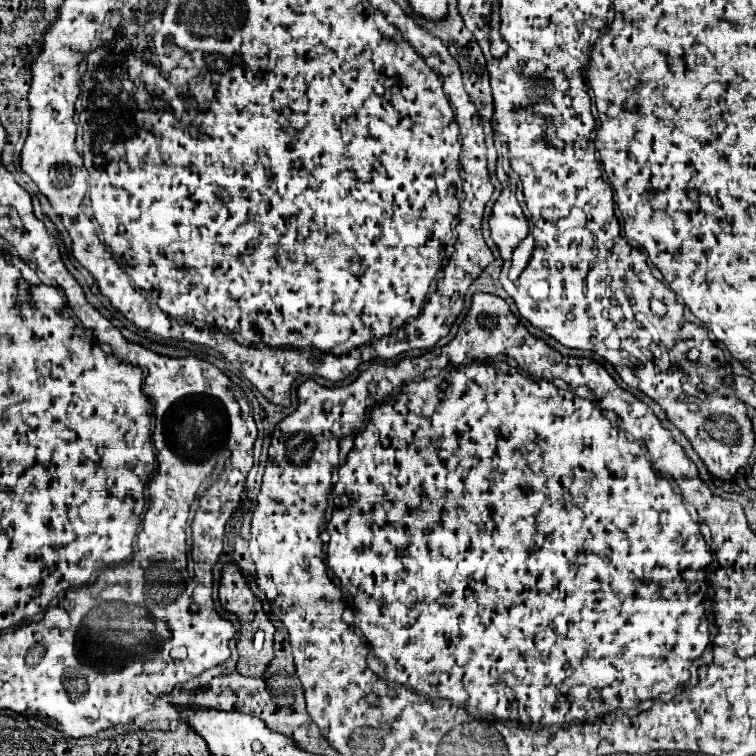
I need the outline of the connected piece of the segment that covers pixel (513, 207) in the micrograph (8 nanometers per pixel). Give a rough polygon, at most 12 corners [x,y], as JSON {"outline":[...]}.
{"outline":[[502,193],[488,219],[503,257],[529,233],[516,195]]}

